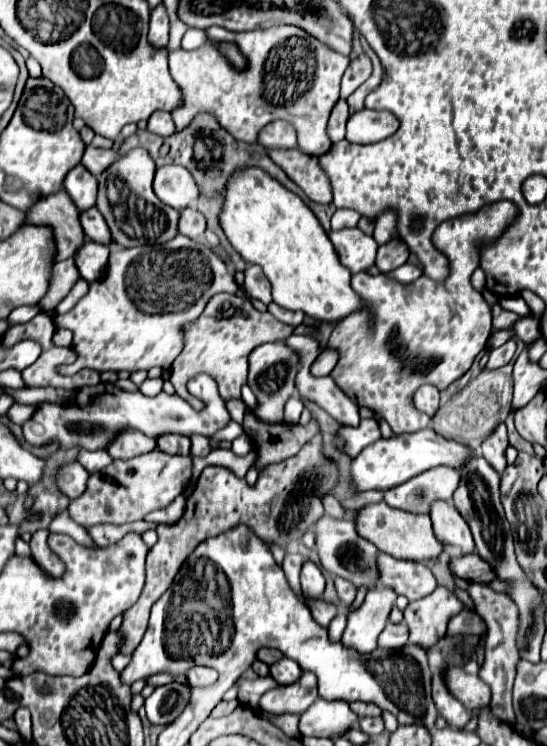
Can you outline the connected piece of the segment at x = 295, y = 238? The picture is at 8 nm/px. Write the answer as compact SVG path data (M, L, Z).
M250 166L230 174L220 210L220 226L234 250L246 262L260 264L264 268L264 274L272 284L272 298L282 308L302 310L316 320L342 320L362 304L358 294L350 288L350 270L342 266L338 254L334 252L334 244L330 242L326 230L320 226L320 220L298 194L282 188L282 184L276 178L270 178L270 174L266 174L262 168Z

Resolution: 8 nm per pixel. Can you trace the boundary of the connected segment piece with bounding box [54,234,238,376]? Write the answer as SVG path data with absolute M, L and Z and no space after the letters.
M182 234L158 246L122 248L112 244L106 274L98 282L90 284L90 292L70 312L54 316L54 324L58 328L74 332L72 348L78 352L78 360L74 362L76 366L68 368L68 376L82 368L94 368L100 372L136 372L160 366L168 370L184 348L184 326L198 320L208 300L220 292L234 294L238 292L238 284L226 262L208 244L198 244Z

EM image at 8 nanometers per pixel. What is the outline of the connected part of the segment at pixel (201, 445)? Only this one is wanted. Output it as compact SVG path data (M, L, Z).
M194 436L190 440L192 440L192 448L190 448L192 456L208 456L212 452L212 444L206 436Z

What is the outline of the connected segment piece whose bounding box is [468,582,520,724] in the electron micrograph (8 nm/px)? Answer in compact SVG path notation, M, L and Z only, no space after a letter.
M470 582L468 584L468 594L476 606L476 612L484 618L488 626L488 636L486 636L486 654L484 654L484 664L478 672L478 676L490 686L492 690L492 712L506 724L514 724L514 710L512 710L512 684L516 678L516 666L520 662L520 650L516 646L516 636L518 636L518 606L516 602L506 594L506 592L494 592L488 584L478 584Z

